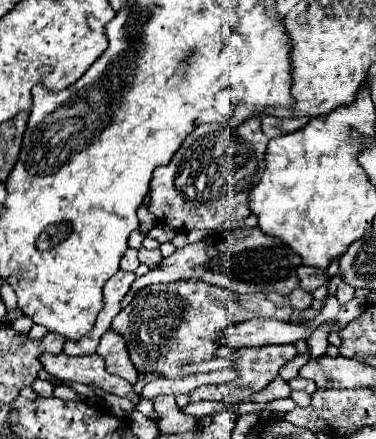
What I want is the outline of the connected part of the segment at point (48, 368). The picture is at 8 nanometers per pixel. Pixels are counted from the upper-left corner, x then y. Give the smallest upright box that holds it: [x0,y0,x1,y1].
[39,354,139,404]

